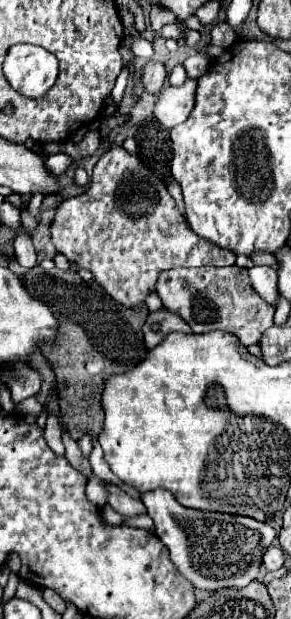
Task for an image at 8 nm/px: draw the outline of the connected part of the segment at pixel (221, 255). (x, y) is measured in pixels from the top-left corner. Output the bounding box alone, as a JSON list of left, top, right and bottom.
[52,145,236,307]

